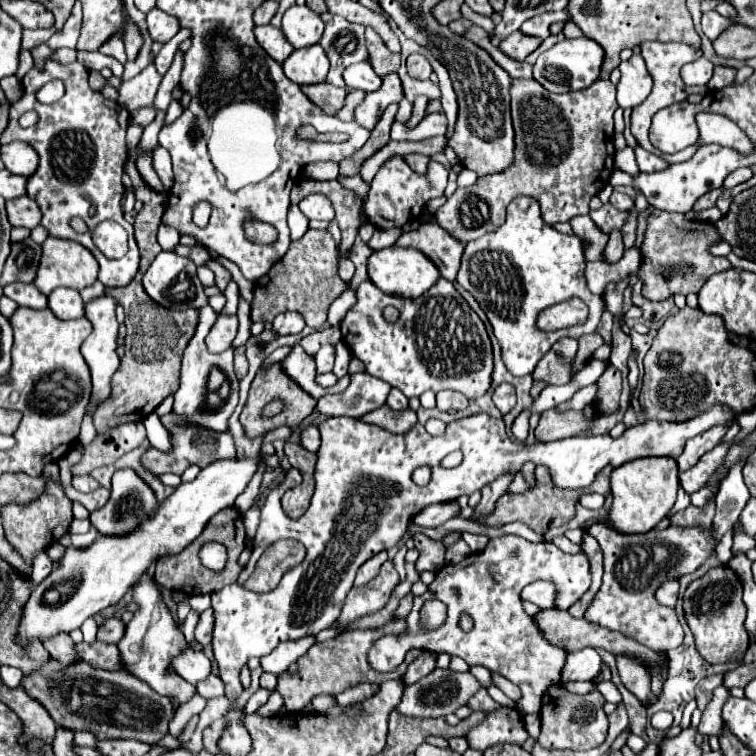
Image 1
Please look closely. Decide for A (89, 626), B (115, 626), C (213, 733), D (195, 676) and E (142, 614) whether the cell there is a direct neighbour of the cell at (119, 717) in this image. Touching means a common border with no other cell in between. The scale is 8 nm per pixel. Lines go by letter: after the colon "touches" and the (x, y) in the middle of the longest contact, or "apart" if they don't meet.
A: apart
B: apart
C: apart
D: apart
E: touches (147, 684)

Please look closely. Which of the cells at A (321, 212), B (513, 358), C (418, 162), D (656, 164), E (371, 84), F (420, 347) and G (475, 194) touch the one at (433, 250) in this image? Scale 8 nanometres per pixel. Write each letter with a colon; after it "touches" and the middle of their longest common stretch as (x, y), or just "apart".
A: apart
B: touches (460, 261)
C: apart
D: apart
E: apart
F: touches (446, 279)
G: touches (449, 231)

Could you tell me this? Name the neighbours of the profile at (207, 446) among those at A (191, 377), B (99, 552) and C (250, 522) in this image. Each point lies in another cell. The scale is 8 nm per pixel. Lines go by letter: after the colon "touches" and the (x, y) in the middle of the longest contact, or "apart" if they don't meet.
A: touches (197, 424)
B: touches (218, 460)
C: apart

